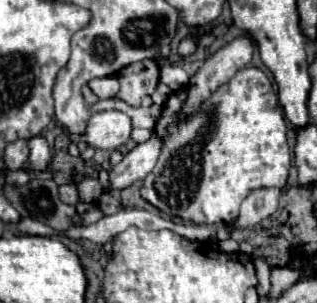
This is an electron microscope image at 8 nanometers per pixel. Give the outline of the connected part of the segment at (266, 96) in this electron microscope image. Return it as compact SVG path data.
M243 68L239 70L225 86L221 86L207 102L203 102L199 114L187 118L185 122L177 122L175 114L183 104L183 94L175 92L163 104L163 116L159 118L157 132L165 140L163 154L155 170L143 181L141 196L169 216L179 216L185 222L193 224L231 224L239 214L239 206L243 198L263 186L285 188L289 168L291 168L291 152L287 144L287 126L283 120L283 112L279 110L279 100L273 92L269 78L259 68Z

